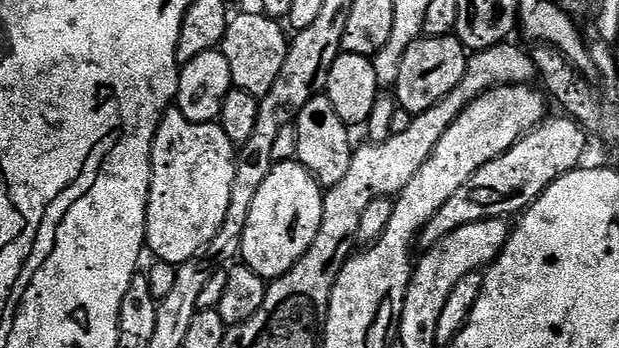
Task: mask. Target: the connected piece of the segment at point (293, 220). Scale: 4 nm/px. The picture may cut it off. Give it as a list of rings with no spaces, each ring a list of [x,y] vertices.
[[[297,161],[275,163],[264,177],[256,201],[252,201],[252,213],[248,213],[248,225],[244,225],[241,262],[267,281],[287,275],[304,257],[320,229],[323,198],[323,188],[307,167]]]

